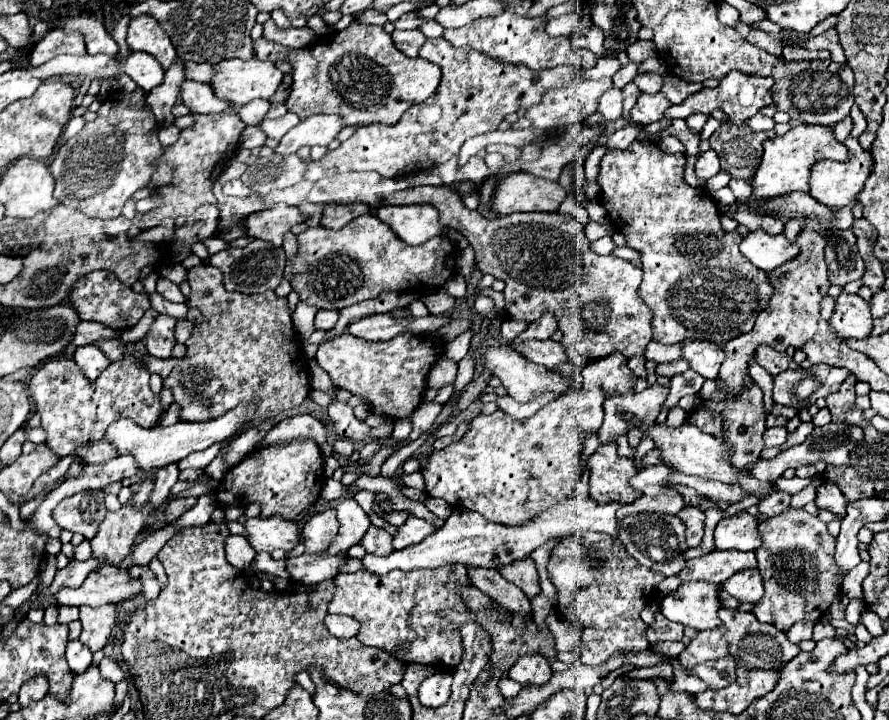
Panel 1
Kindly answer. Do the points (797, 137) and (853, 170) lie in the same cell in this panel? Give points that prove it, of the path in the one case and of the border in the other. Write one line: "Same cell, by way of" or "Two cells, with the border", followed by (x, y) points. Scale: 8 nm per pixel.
Two cells, with the border (809, 192), (810, 174), (814, 164), (823, 159), (840, 162), (847, 162), (849, 160), (849, 150), (845, 143)

